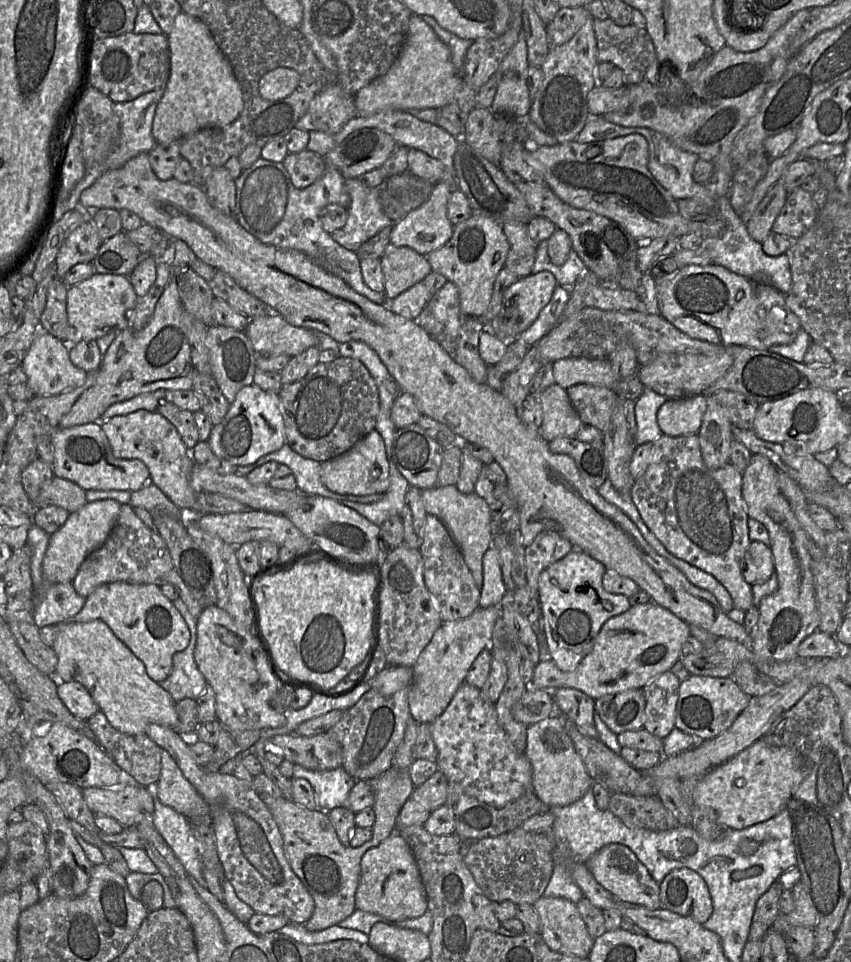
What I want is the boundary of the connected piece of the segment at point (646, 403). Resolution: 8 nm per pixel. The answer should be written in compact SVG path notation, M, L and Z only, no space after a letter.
M644 388L641 396L635 401L636 431L634 442L640 444L651 442L663 435L658 423L657 412L668 398L650 388Z

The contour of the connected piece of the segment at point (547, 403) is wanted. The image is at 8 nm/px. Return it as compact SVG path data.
M553 383L539 392L542 406L540 434L548 443L555 438L576 438L584 425L567 391Z

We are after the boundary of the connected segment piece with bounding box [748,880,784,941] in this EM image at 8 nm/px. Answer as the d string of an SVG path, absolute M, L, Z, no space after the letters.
M779 880L772 883L769 889L758 899L752 919L748 940L763 940L780 914L779 900L783 892Z

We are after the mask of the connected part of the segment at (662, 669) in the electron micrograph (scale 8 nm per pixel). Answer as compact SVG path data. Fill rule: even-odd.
M653 601L631 606L626 612L608 619L603 624L591 652L573 671L561 671L549 657L542 658L534 666L533 677L528 689L544 689L552 692L558 688L574 688L593 700L630 689L642 689L661 674L671 671L674 664L681 660L682 646L690 635L688 623Z

